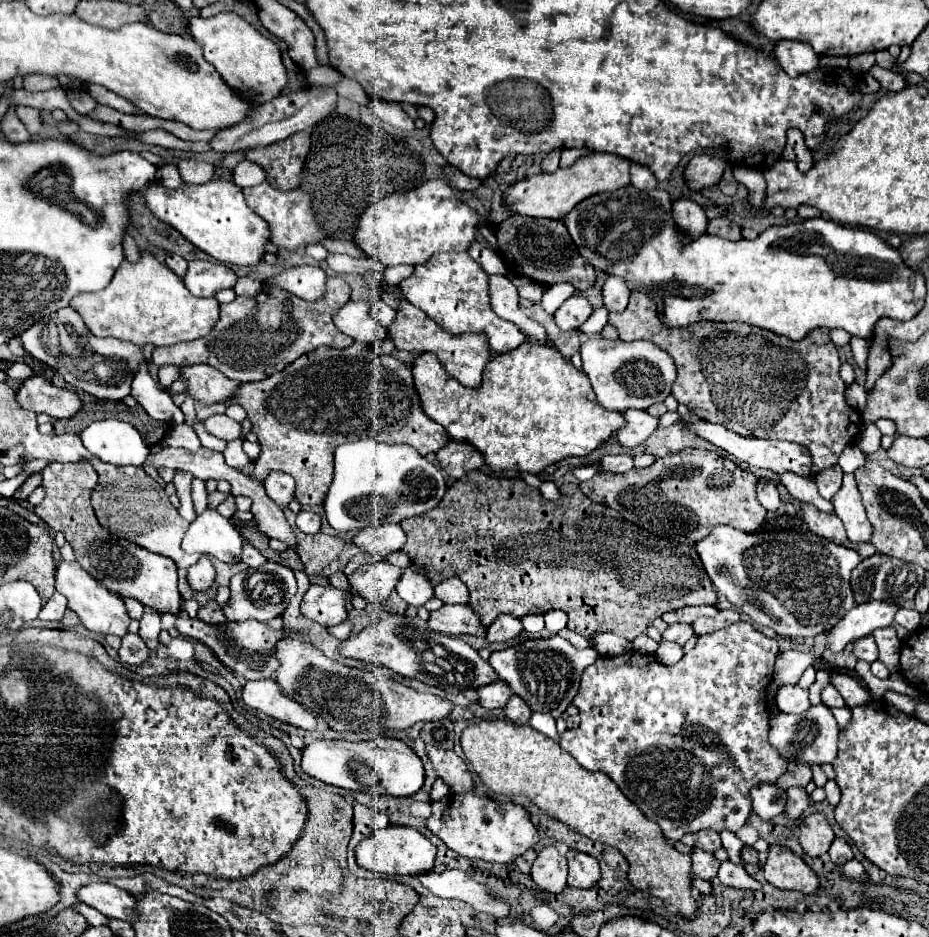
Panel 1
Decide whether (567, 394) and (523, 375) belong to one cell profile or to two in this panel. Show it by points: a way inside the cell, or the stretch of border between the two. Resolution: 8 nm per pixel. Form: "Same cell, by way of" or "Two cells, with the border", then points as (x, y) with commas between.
Same cell, by way of (548, 373)

